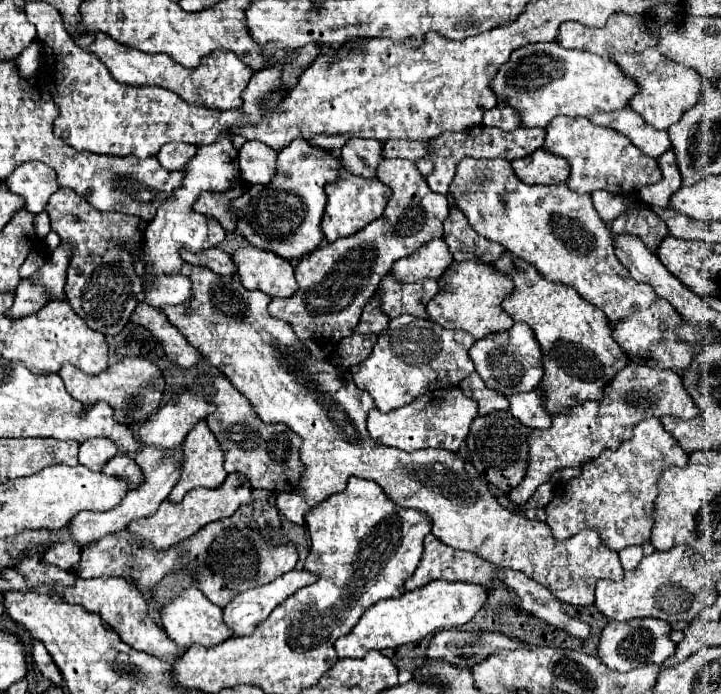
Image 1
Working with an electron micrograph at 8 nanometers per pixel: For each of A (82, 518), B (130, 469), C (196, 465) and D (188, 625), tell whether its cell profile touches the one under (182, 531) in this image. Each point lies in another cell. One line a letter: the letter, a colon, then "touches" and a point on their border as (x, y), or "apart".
A: touches (148, 515)
B: apart
C: touches (195, 488)
D: apart

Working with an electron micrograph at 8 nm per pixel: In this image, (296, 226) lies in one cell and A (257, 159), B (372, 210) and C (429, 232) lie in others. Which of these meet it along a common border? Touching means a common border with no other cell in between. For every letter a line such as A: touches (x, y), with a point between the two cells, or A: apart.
A: touches (272, 177)
B: touches (325, 204)
C: touches (313, 250)

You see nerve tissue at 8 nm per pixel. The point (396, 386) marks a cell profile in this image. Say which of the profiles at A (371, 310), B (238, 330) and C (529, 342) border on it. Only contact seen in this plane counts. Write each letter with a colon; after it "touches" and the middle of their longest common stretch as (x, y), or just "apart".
A: touches (386, 327)
B: touches (362, 389)
C: touches (470, 357)

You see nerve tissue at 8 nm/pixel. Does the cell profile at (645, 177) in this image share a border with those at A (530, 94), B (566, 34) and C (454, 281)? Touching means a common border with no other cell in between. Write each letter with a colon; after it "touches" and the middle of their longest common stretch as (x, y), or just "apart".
A: touches (566, 116)
B: apart
C: apart

